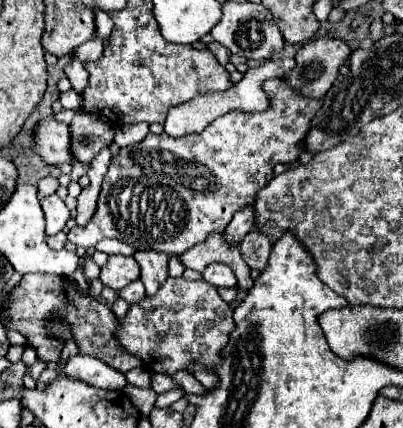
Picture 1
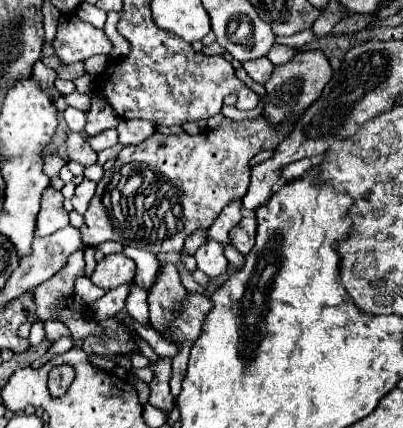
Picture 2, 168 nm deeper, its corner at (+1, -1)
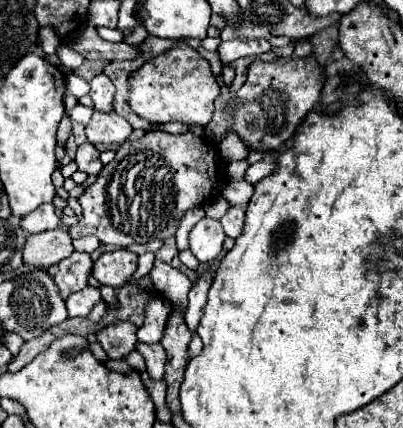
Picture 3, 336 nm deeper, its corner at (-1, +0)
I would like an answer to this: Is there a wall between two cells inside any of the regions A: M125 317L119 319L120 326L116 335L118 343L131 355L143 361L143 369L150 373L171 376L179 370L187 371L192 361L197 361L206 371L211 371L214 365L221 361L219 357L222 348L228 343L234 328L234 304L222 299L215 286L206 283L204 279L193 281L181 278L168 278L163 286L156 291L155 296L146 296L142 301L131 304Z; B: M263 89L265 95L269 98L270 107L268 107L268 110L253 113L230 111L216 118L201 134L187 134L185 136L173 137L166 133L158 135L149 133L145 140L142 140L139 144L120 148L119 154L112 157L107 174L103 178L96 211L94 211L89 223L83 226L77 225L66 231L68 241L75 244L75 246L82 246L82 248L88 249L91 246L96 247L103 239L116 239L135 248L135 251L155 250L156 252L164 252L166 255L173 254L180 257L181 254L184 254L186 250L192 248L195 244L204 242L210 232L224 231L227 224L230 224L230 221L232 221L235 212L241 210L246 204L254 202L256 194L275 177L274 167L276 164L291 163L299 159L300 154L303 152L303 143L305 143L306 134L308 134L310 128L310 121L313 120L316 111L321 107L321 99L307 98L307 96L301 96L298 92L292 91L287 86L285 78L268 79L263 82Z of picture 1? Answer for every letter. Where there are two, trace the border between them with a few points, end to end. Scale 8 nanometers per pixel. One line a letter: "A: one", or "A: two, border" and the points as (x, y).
A: one
B: one

